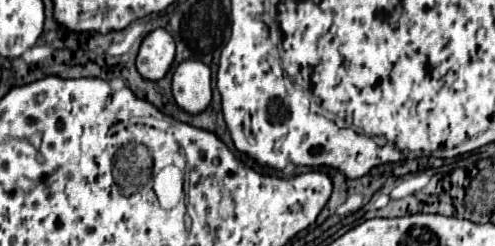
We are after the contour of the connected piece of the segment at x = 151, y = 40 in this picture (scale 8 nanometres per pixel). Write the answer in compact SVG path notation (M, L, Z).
M159 27L143 39L137 55L137 69L145 79L159 81L169 71L173 57L175 57L175 41L165 29Z

